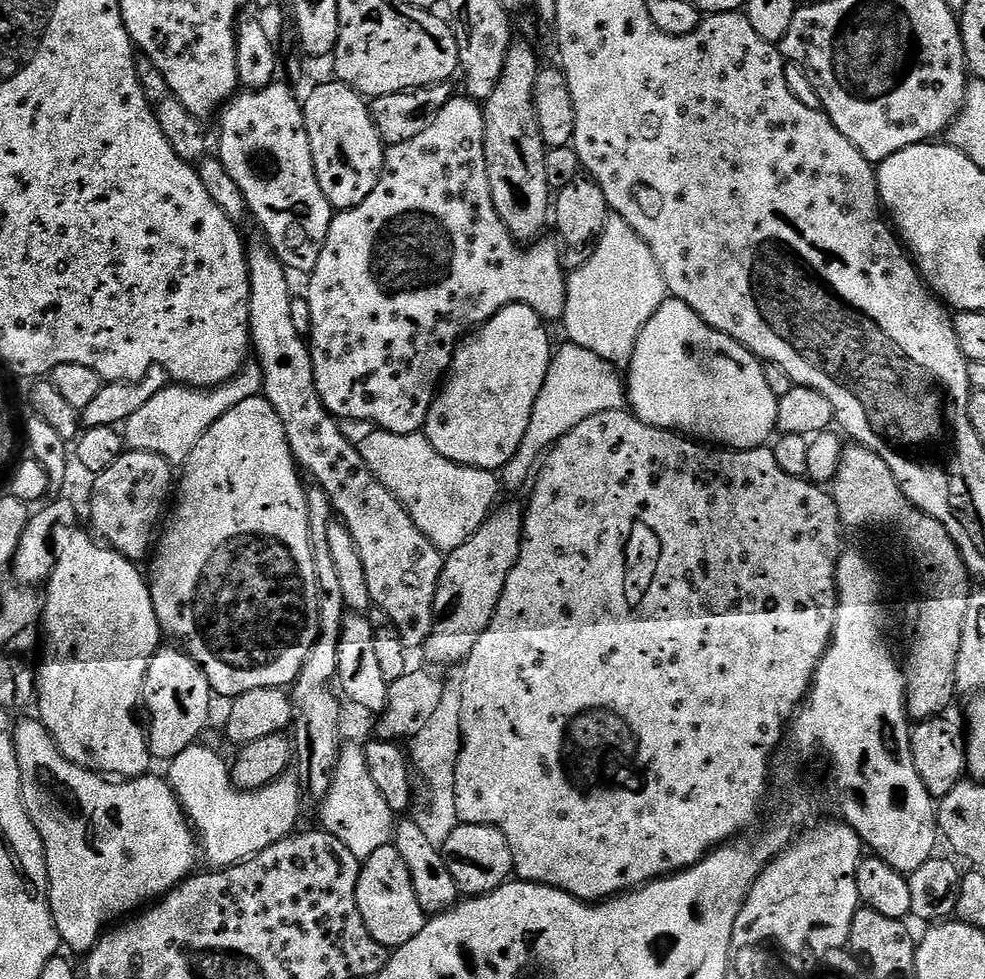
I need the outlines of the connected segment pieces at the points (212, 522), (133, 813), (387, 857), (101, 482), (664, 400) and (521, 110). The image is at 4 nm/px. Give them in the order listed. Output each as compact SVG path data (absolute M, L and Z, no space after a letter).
M263 395L246 398L246 402L238 402L234 410L226 410L226 414L222 414L222 418L218 418L218 422L214 422L214 426L210 426L210 430L206 430L202 438L198 438L198 446L190 450L190 458L182 466L182 472L184 472L184 477L181 480L179 477L178 480L178 495L175 497L174 507L167 521L168 529L166 529L166 524L158 536L152 576L150 572L154 614L158 618L161 629L167 635L169 632L170 635L177 636L181 640L179 643L183 651L193 656L198 666L202 666L212 691L217 697L235 698L250 690L262 690L263 688L287 689L300 677L300 671L306 662L306 654L310 654L320 633L320 591L318 590L318 574L314 566L314 550L310 542L310 522L306 506L308 493L306 484L300 481L302 472L292 456L290 442L282 426L282 418L278 418L274 406L270 406L270 402L264 399Z
M39 718L18 721L12 732L12 741L18 758L20 789L26 806L26 814L30 814L30 822L34 822L34 826L44 843L44 857L46 858L46 870L48 871L48 901L50 902L50 910L56 923L56 929L65 949L73 948L76 952L87 954L96 947L96 943L100 941L106 929L117 923L115 920L119 916L125 915L124 917L127 917L137 910L151 905L153 902L167 896L177 884L181 884L183 880L187 880L189 876L193 875L195 868L192 867L196 864L196 856L198 860L198 837L192 825L188 823L188 817L184 815L174 790L163 775L152 776L153 774L145 774L124 778L117 782L107 775L91 772L88 768L70 762L70 758L66 758L62 754L62 750L56 744L56 739L52 737L50 730L46 730L46 726Z
M391 843L382 846L361 863L356 901L362 922L366 922L366 930L370 930L374 942L389 950L410 942L410 938L422 930L426 919L422 906L418 906L418 894L414 894L414 882L410 882L410 870L406 870L402 854L398 854Z
M125 450L118 462L111 464L107 470L95 473L93 480L96 481L92 484L91 531L107 547L120 552L127 560L143 561L143 556L148 551L148 555L153 551L154 537L174 496L172 472L173 465L158 454Z
M668 298L638 334L634 354L626 365L626 400L641 422L655 428L667 428L724 450L759 448L767 445L773 439L772 432L777 431L780 405L770 390L764 367L759 356L711 328L686 302Z
M513 39L506 54L506 66L502 66L502 78L498 78L498 87L482 104L484 149L494 210L498 210L498 218L502 218L518 242L535 241L543 233L540 231L544 223L550 220L550 189L546 182L549 147L542 138L534 106L534 82L541 67L542 61L536 57L535 50L524 40Z

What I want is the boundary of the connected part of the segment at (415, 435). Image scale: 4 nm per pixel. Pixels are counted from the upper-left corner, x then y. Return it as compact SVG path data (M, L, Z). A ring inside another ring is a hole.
M372 430L358 447L362 458L368 463L368 469L394 494L397 502L410 514L410 518L426 534L426 538L441 554L458 550L476 531L484 525L497 507L496 495L502 492L502 480L496 472L487 472L481 468L471 468L458 462L450 462L450 458L442 458L434 446L430 446L428 437L420 432L411 432L403 436L383 430Z

